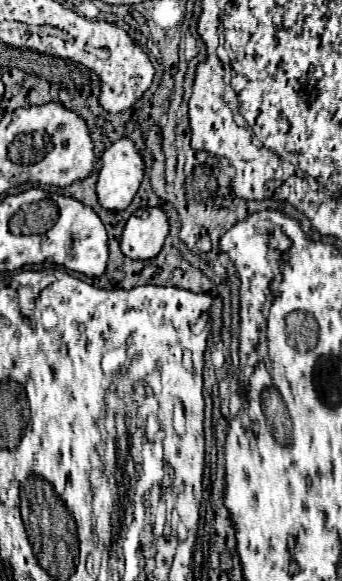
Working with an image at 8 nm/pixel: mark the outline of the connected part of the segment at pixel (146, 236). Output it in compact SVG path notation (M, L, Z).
M138 208L126 222L120 250L132 260L154 258L168 236L168 218L162 208Z

